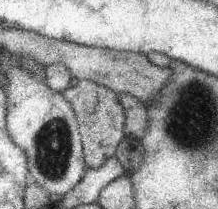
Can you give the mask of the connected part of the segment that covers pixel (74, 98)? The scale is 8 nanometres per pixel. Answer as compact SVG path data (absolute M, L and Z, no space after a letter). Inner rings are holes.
M80 79L77 86L64 91L75 107L84 143L84 159L90 168L100 169L109 159L118 155L119 147L127 136L127 109L121 96L108 86L97 81Z

